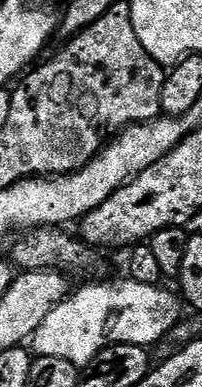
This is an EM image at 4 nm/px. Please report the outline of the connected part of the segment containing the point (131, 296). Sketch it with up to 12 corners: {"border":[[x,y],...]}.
{"border":[[130,278],[74,289],[31,339],[84,364],[118,342],[152,347],[182,299]]}

